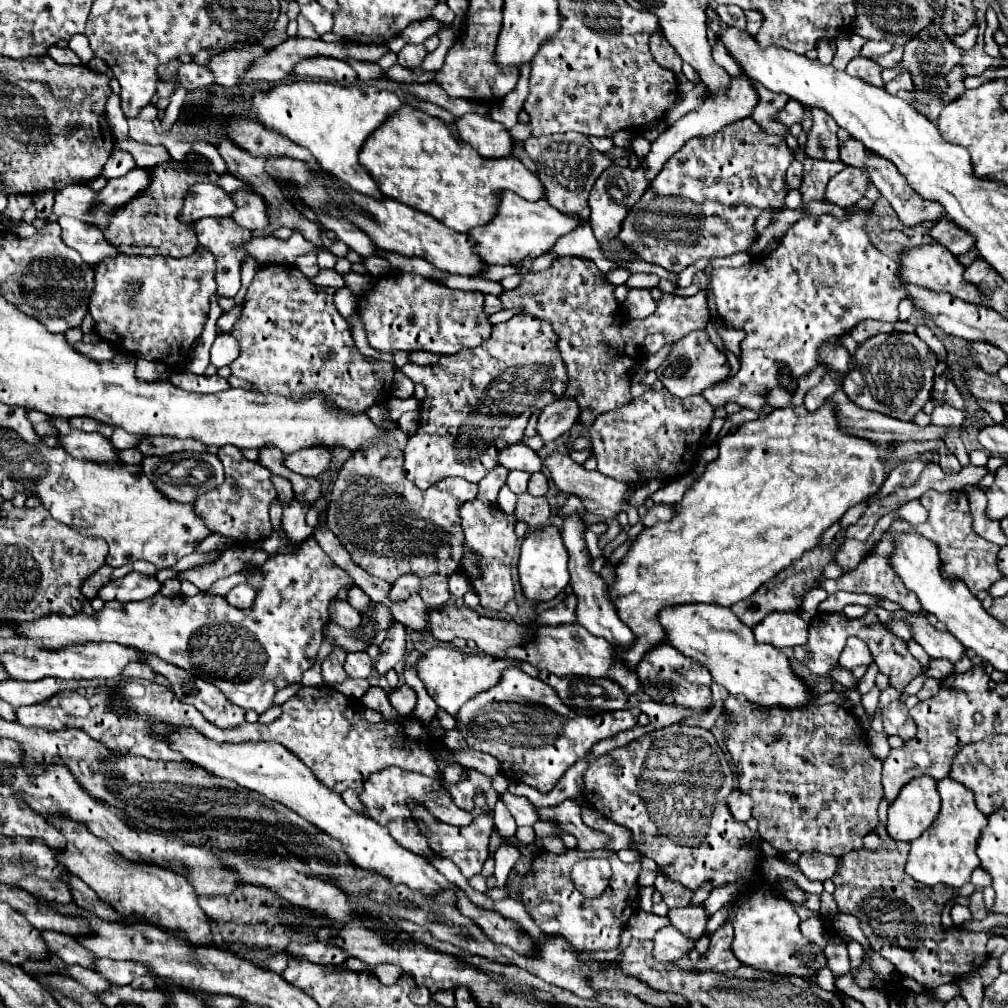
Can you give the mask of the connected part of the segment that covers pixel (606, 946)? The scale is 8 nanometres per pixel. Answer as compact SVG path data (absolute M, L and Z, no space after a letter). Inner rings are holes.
M567 850L565 854L551 854L551 852L541 852L533 860L533 876L527 876L521 884L523 892L523 904L531 918L537 922L537 926L545 934L561 934L567 938L567 942L581 952L595 952L595 950L613 950L619 946L619 936L633 914L631 906L631 892L639 892L637 886L637 876L639 876L639 862L635 864L623 864L615 852L609 850L595 850L591 852L581 852L581 850ZM583 858L605 858L611 862L613 868L613 880L605 888L605 892L597 898L587 898L583 896L573 880L571 880L571 868L575 862Z

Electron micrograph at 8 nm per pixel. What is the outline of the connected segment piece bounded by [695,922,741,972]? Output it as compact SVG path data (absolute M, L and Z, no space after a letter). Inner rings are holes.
M725 922L721 928L717 928L711 934L711 946L707 954L701 956L695 970L715 970L715 972L733 972L741 966L741 962L735 958L731 950L731 938L733 938L733 926L731 922Z

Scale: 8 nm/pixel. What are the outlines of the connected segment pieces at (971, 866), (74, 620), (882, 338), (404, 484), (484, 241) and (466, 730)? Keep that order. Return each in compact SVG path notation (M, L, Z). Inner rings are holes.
M953 778L939 780L937 790L941 794L941 812L929 826L929 830L925 830L917 840L911 842L905 872L925 886L943 882L947 886L959 888L969 882L973 870L979 866L977 840L981 830L987 826L987 816L977 810L971 790L955 782Z
M307 538L293 554L277 554L263 564L265 582L257 592L255 604L249 610L239 610L225 602L225 596L199 592L197 596L173 596L167 598L163 594L155 594L151 598L139 602L105 602L105 608L95 616L75 614L51 614L33 622L15 622L17 630L29 640L39 642L45 648L61 648L73 642L117 642L143 652L157 654L161 660L171 662L191 674L215 684L233 704L255 710L257 714L267 712L273 706L273 696L289 684L301 682L305 670L309 670L317 662L317 652L325 636L325 628L329 624L329 604L337 598L341 588L349 590L353 586L351 578L323 554L323 548L315 542L315 538ZM205 662L217 662L219 672L207 668Z
M875 334L857 346L855 370L851 370L851 374L847 374L843 380L843 390L857 406L887 414L897 420L913 420L913 416L929 400L935 366L937 358L933 350L917 334Z
M381 442L367 444L359 448L337 474L331 502L327 506L327 526L343 542L345 550L351 554L351 560L371 576L383 578L385 582L393 582L399 574L405 572L415 572L417 576L421 576L423 602L429 608L439 608L451 600L447 586L449 576L461 572L463 568L461 558L465 536L459 536L461 528L457 504L461 504L461 496L465 496L465 492L471 492L471 484L463 478L447 478L427 490L419 490L403 476L403 450Z
M505 190L503 194L499 194L499 210L495 218L491 218L487 226L477 226L475 230L471 230L469 236L475 238L475 254L479 254L483 262L513 264L525 260L527 256L537 258L545 254L561 234L571 232L577 224L577 216L555 210L545 198L541 198L541 202L527 202L525 198L519 198L517 194Z
M509 668L497 686L477 694L459 710L457 722L467 744L473 750L495 756L507 778L525 782L539 792L549 792L563 772L585 756L597 740L633 728L640 713L639 708L634 707L593 716L579 714L567 708L555 690L539 678L527 676L521 668Z

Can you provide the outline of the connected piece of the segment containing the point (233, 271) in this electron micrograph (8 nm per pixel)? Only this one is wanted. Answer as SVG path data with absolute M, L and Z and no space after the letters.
M201 218L195 222L195 232L199 246L207 248L217 260L217 292L233 298L241 288L239 270L247 256L241 244L251 238L251 230L243 230L231 218Z

